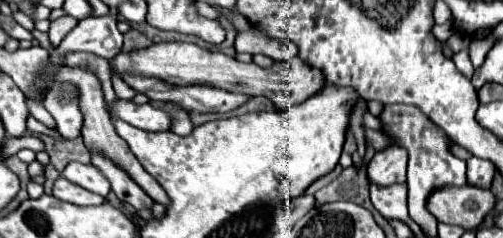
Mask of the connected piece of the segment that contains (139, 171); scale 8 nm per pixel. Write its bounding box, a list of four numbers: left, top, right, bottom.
[53,67,169,207]

